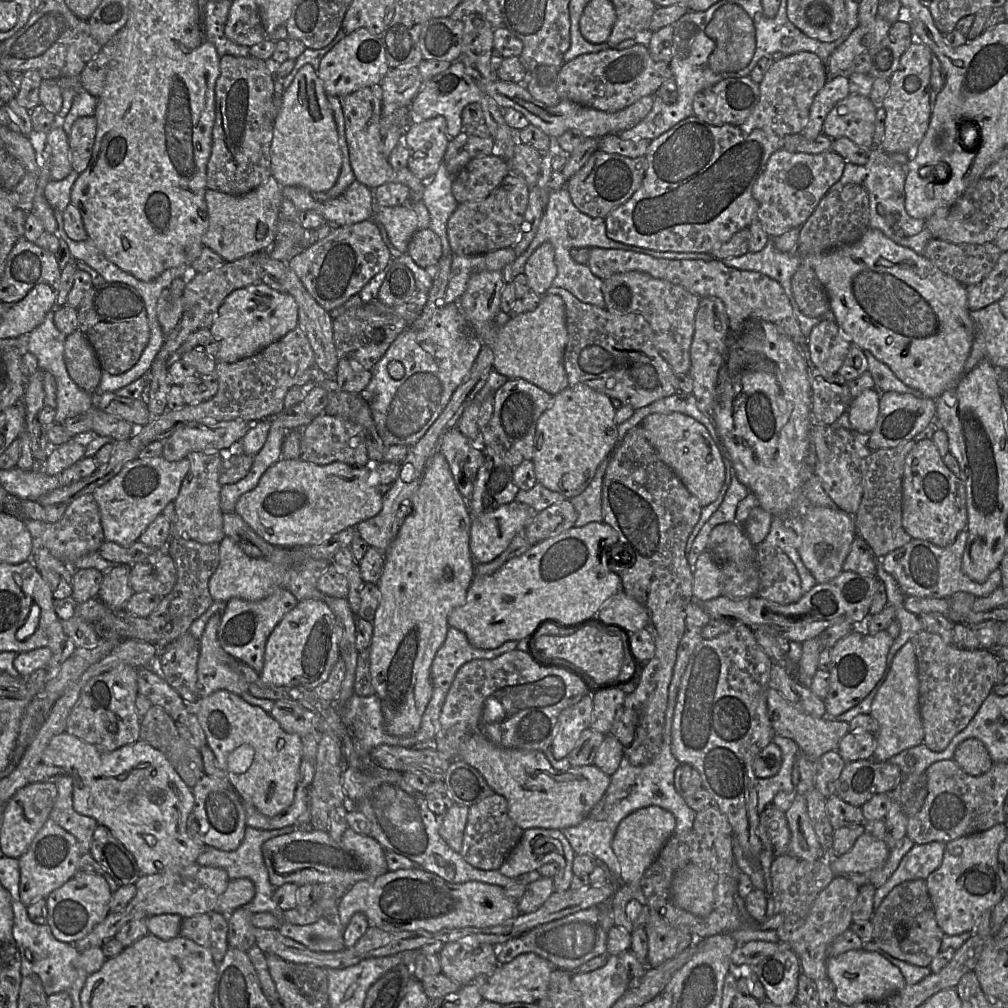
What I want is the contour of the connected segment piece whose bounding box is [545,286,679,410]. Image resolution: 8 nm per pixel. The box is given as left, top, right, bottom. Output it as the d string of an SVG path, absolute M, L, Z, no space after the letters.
M550 286L545 295L558 295L565 304L567 344L563 364L569 386L584 384L610 399L619 400L622 405L630 405L634 410L678 393L679 377L655 348L652 328L642 315L613 314L606 308L581 302L569 291L560 287Z

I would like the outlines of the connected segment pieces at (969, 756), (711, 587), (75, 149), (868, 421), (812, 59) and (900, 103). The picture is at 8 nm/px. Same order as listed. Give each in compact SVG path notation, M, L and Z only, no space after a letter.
M975 738L966 739L957 746L953 761L973 777L985 774L993 765L987 748Z
M704 550L693 568L692 593L697 601L707 601L722 594L722 573L711 554Z
M83 116L72 125L69 139L70 162L74 171L81 174L87 168L96 136L95 116Z
M875 388L864 390L852 399L849 421L854 430L871 433L876 426L879 415L880 392Z
M801 51L774 61L759 83L757 105L739 127L746 133L757 129L780 136L800 133L807 122L813 99L826 81L825 64L812 52Z
M914 40L902 54L899 67L889 78L887 92L882 108L886 112L885 132L880 147L887 153L913 152L925 135L931 115L930 79L931 79L931 49Z

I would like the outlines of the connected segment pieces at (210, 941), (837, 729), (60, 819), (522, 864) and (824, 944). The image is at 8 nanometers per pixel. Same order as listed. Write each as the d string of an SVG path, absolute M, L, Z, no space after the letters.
M211 911L183 918L179 935L207 948L215 964L219 965L229 947L227 931L227 916Z
M776 689L767 692L767 710L775 734L795 741L802 753L817 761L824 753L837 750L840 740L850 731L849 723L825 717L814 717L795 707Z
M64 776L56 782L57 796L49 818L72 834L78 842L80 853L89 853L96 820L77 813L73 808L73 779Z
M531 828L524 831L519 843L498 869L509 878L536 871L555 862L562 870L562 892L570 888L576 854L569 841L558 829Z
M836 876L816 897L802 924L791 932L786 942L795 952L800 961L801 973L812 981L827 978L827 949L832 941L850 929L853 905L858 896L859 888L847 876Z

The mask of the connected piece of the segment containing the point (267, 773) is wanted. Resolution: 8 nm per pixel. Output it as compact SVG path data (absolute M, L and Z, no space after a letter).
M226 690L199 698L193 711L205 733L207 745L242 801L251 803L268 817L285 811L293 803L298 786L303 760L301 737L284 731L261 707L252 706L241 696Z

